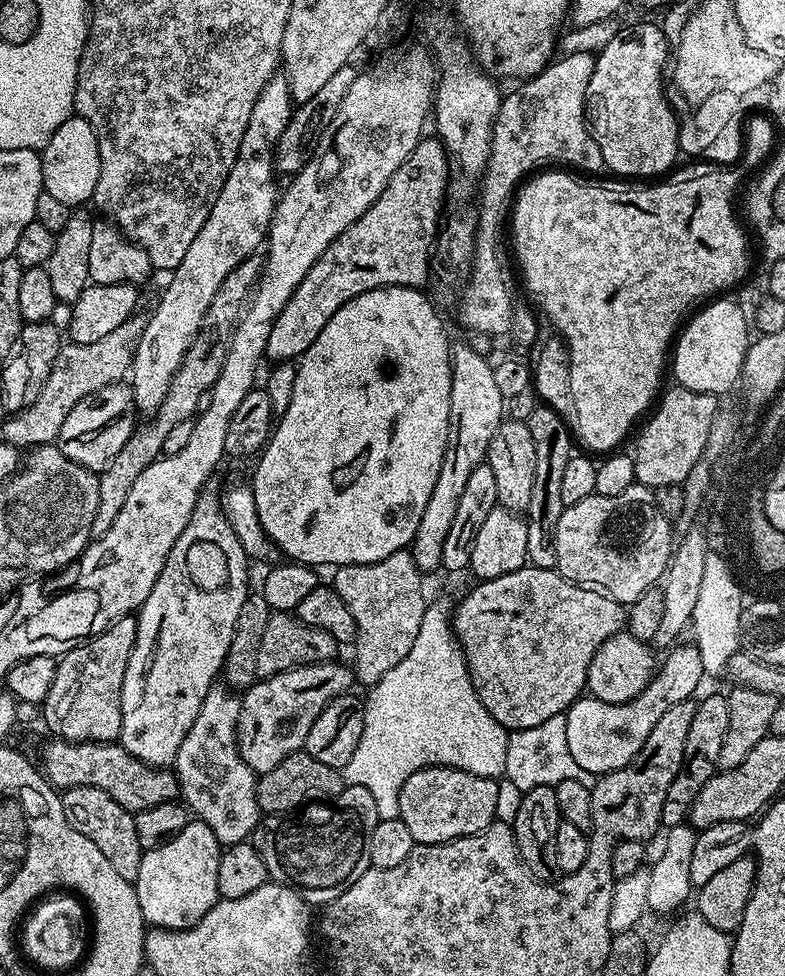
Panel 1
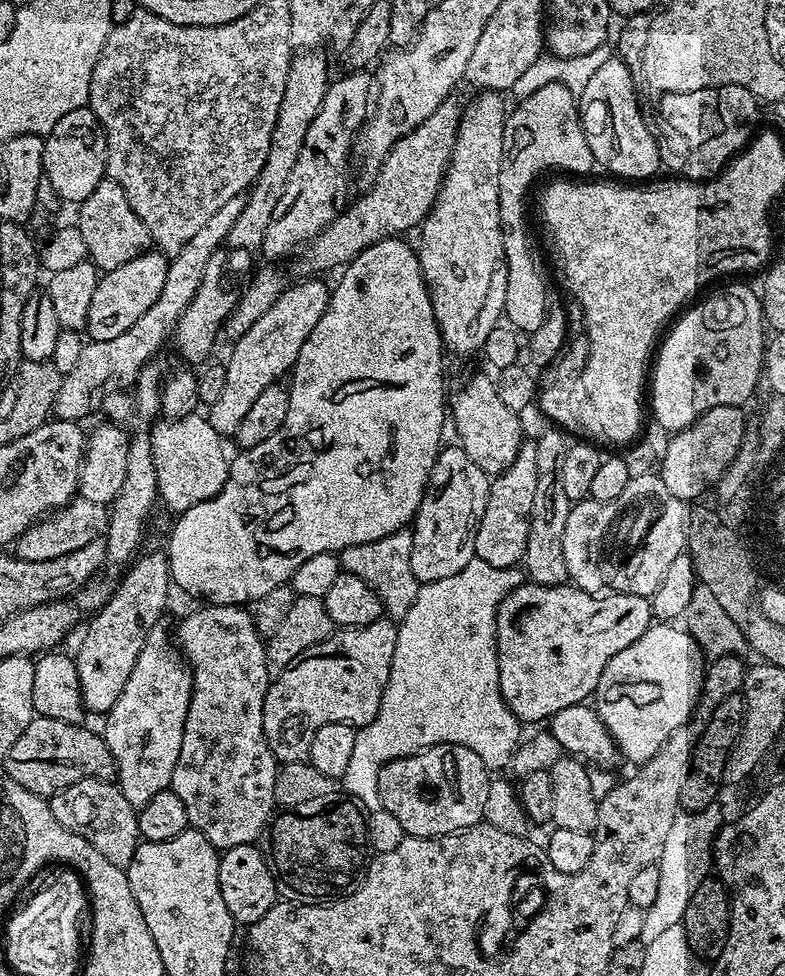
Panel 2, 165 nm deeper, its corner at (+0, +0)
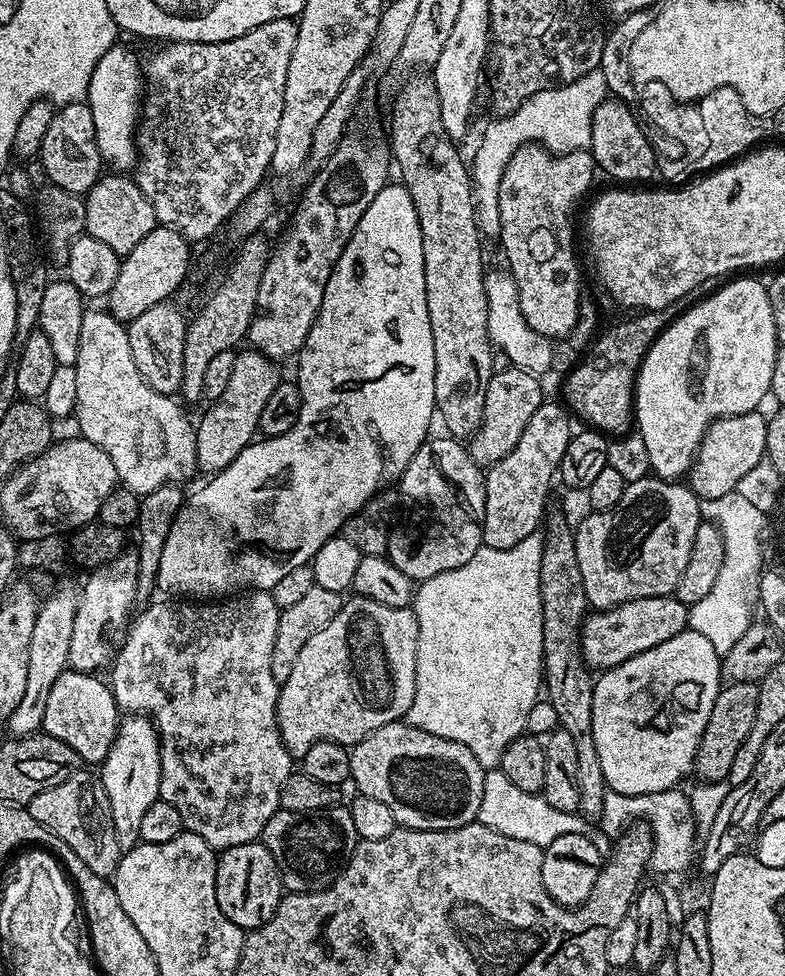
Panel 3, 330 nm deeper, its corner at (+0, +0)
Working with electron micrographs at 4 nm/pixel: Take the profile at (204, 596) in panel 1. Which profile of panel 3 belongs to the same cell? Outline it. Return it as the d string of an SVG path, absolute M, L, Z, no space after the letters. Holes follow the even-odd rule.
M143 714L125 715L120 721L120 727L116 729L110 754L106 754L104 763L98 768L98 779L106 790L106 798L110 798L110 818L114 818L114 838L118 838L120 849L127 850L141 843L142 818L153 802L160 799L161 778L160 736L156 733L156 725Z

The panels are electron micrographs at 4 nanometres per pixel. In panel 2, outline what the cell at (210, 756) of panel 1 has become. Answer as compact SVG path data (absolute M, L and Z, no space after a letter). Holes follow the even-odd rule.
M209 603L204 607L208 608L200 608L197 612L190 613L189 616L177 626L176 636L174 632L175 643L178 645L183 659L186 661L187 667L192 673L192 697L190 698L190 706L188 707L186 722L182 730L182 754L178 754L178 762L174 766L170 791L174 794L178 794L178 798L182 798L182 806L186 806L189 825L195 828L196 831L201 832L217 850L223 850L226 848L233 848L234 846L242 846L243 844L256 844L257 841L259 841L259 836L261 839L262 833L267 829L270 823L270 817L273 815L274 805L276 804L274 786L276 785L278 761L276 755L272 753L270 746L266 742L266 734L262 726L264 699L268 693L268 686L270 683L268 650L265 637L261 636L260 632L254 626L252 613L247 607L239 604L214 603Z

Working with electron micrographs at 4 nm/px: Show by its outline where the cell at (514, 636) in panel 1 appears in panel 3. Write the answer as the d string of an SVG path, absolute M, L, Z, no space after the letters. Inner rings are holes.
M673 594L654 598L638 598L625 604L619 604L617 608L593 611L580 626L580 650L584 663L592 670L607 670L634 658L634 654L642 654L642 650L650 650L654 646L659 646L661 642L666 642L666 638L674 638L674 634L688 628L688 610L689 605L684 604Z

